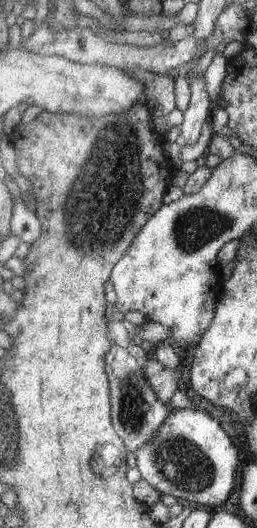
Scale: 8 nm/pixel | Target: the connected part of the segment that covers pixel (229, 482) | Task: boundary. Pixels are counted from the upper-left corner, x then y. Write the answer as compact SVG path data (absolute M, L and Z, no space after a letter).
M202 408L172 410L157 434L145 446L134 451L135 465L141 476L159 494L171 494L177 500L197 502L201 506L225 504L235 494L239 476L239 450L217 420Z

